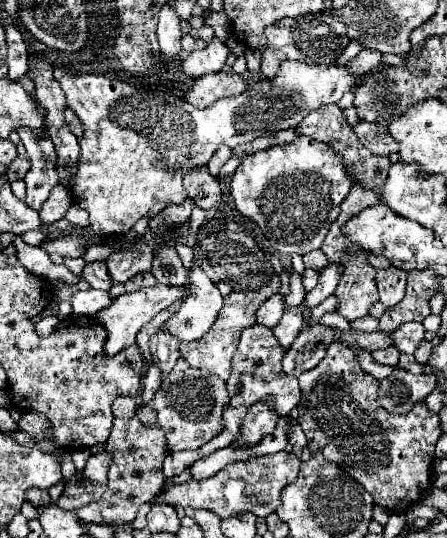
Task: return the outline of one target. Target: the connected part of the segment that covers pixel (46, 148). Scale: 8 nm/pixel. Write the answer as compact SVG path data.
M28 128L20 130L20 138L26 146L28 158L32 162L30 172L26 174L26 204L30 208L40 210L40 206L48 200L50 190L58 184L58 172L56 172L56 150L48 136L34 138L34 134Z

